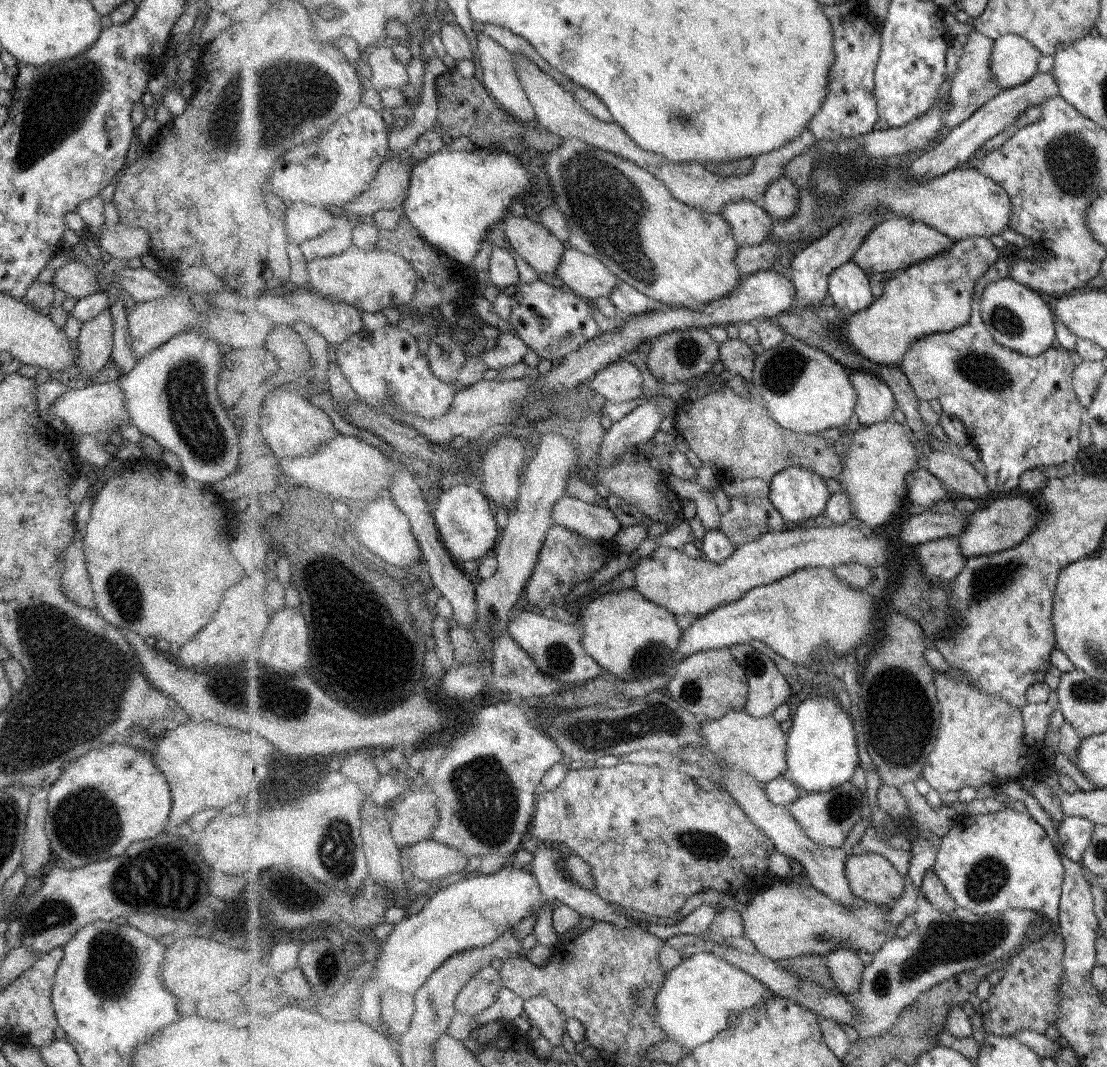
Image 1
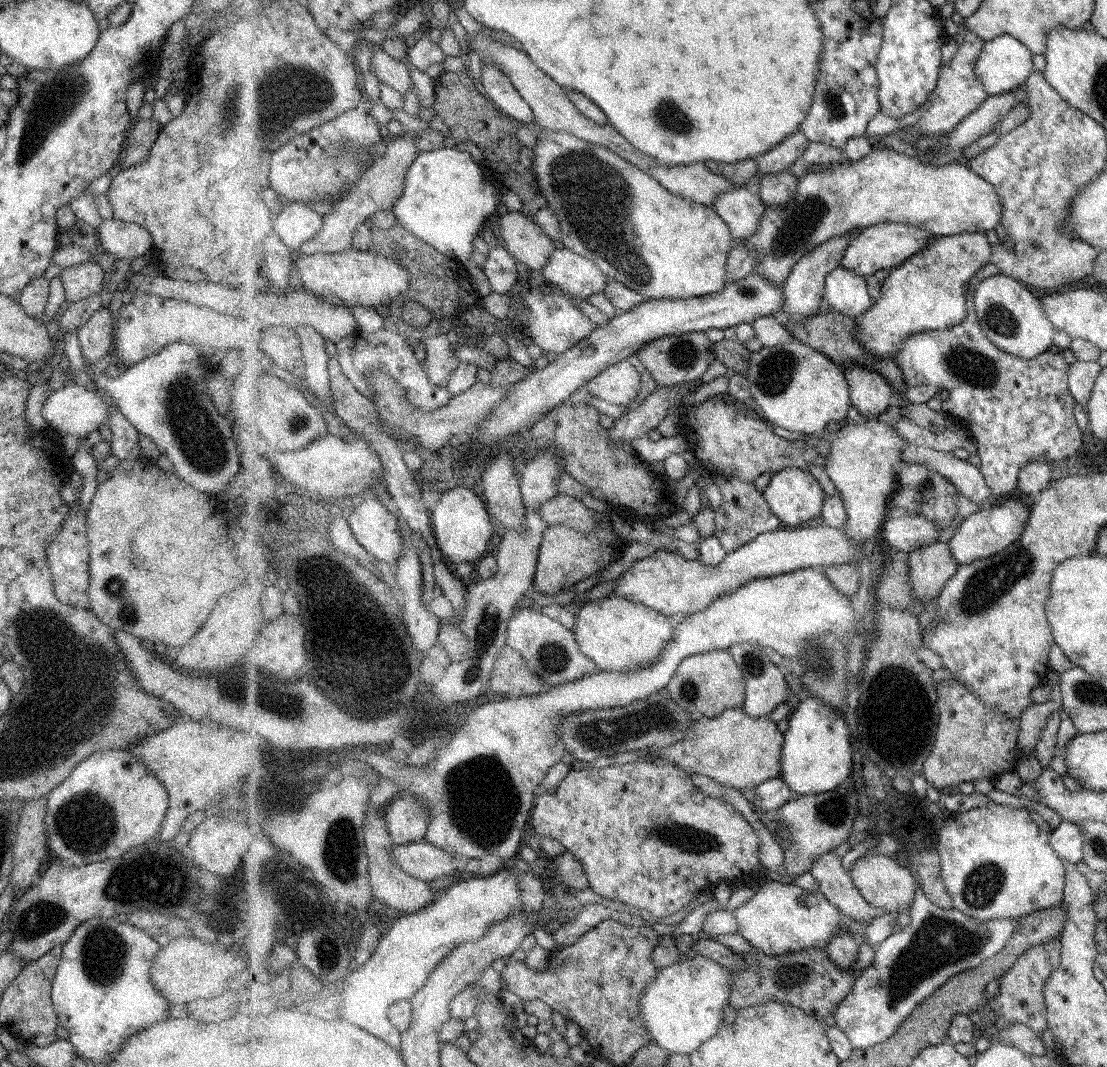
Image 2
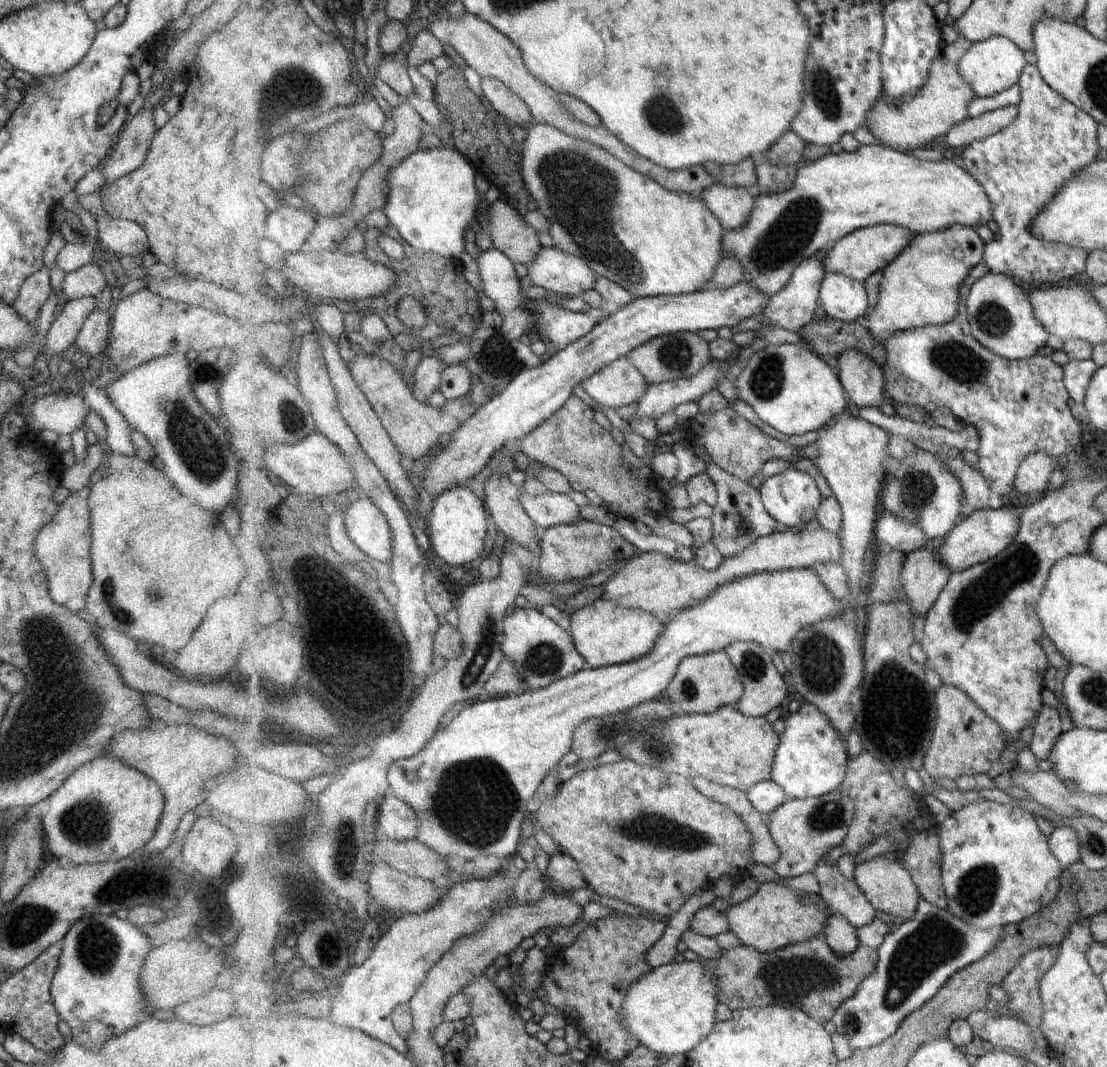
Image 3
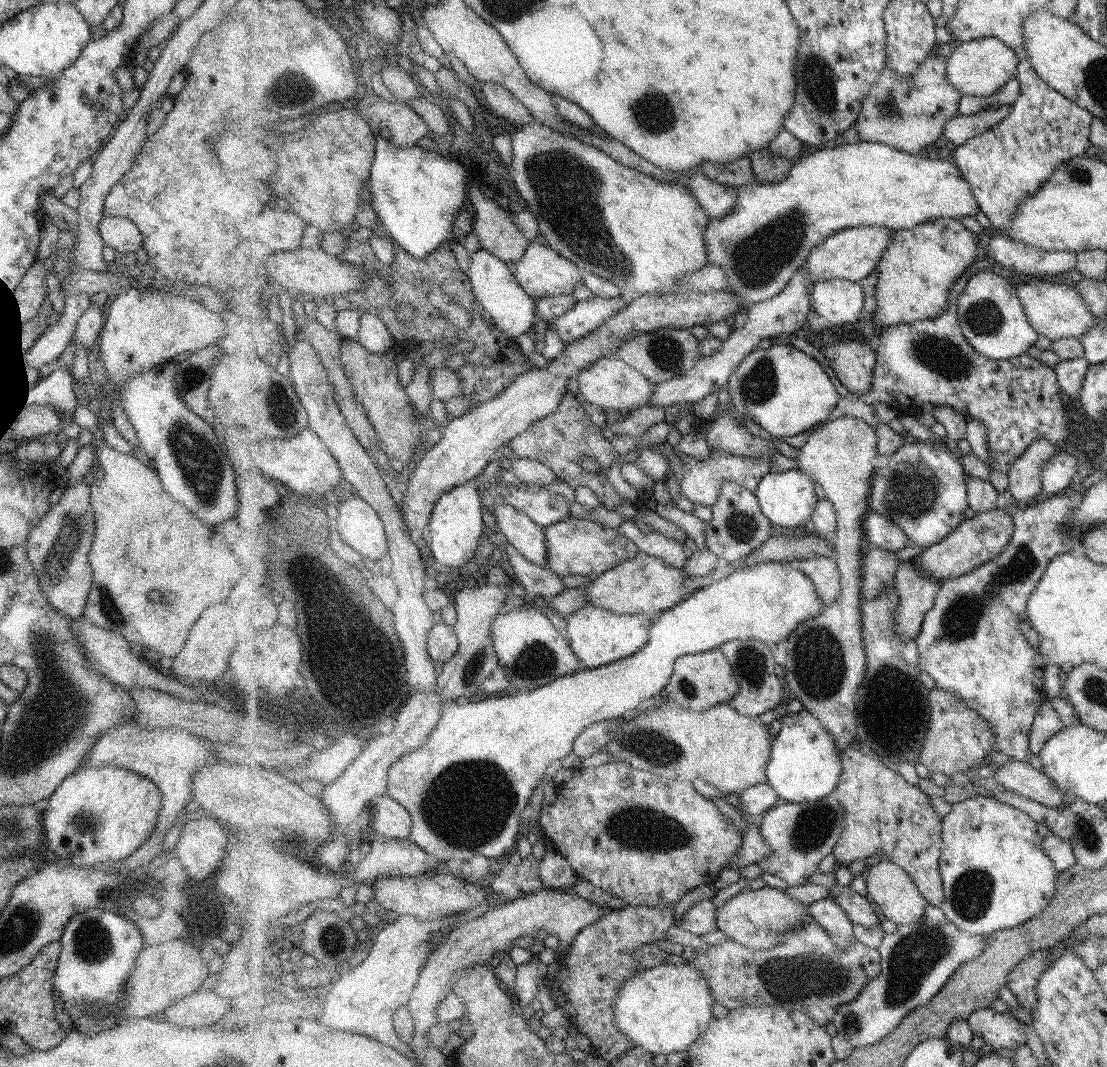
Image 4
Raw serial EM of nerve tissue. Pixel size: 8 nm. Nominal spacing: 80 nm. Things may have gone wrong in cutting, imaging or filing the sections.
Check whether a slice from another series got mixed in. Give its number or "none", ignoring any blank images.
none

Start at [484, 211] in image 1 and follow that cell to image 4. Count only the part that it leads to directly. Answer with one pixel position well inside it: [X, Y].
[418, 195]

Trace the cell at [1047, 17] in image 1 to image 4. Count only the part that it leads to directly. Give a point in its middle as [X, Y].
[997, 11]

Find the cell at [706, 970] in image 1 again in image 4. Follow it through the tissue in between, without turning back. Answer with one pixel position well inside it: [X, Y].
[664, 1009]

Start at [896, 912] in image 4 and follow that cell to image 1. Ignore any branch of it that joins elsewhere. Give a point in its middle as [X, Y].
[871, 877]

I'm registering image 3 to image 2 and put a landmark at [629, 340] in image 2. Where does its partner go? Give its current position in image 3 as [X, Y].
[629, 340]

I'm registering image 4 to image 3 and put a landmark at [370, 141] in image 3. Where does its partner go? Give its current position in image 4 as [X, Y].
[370, 141]

